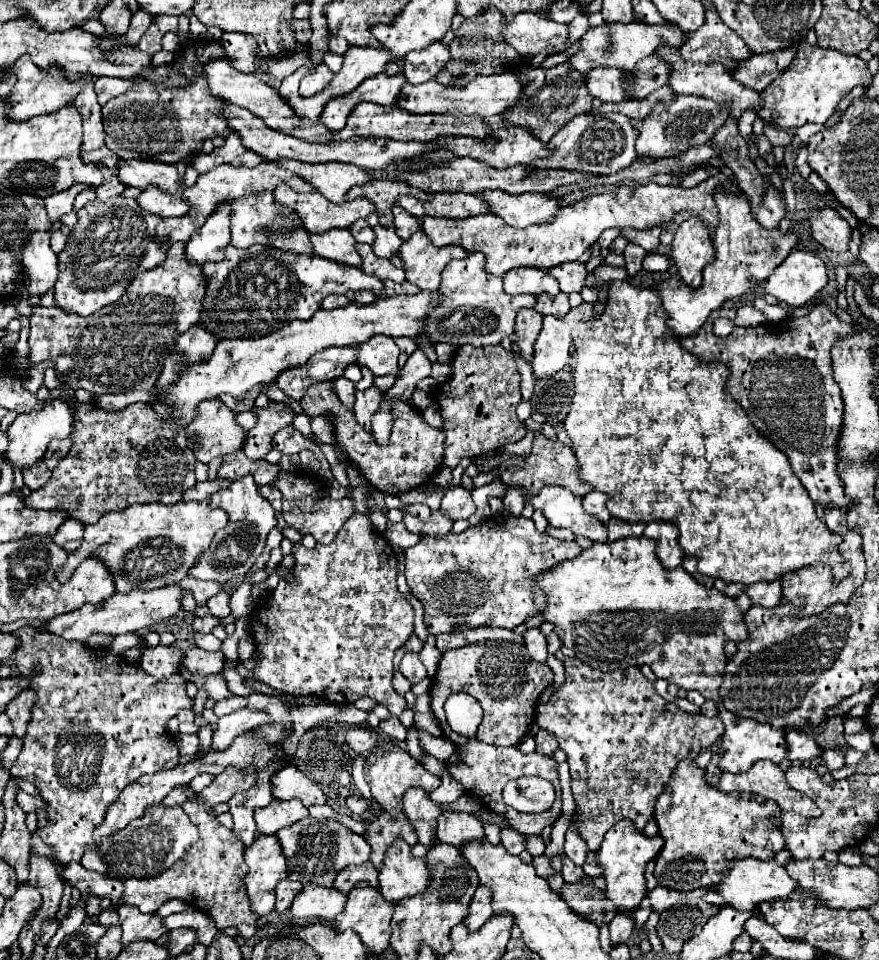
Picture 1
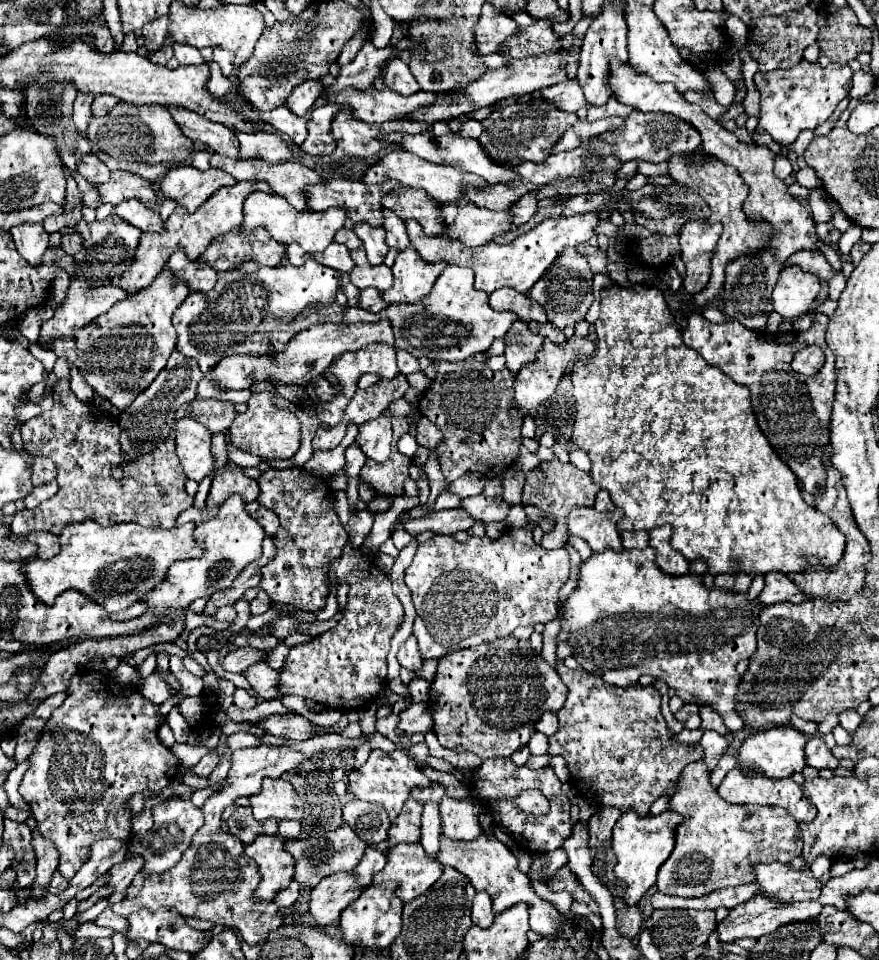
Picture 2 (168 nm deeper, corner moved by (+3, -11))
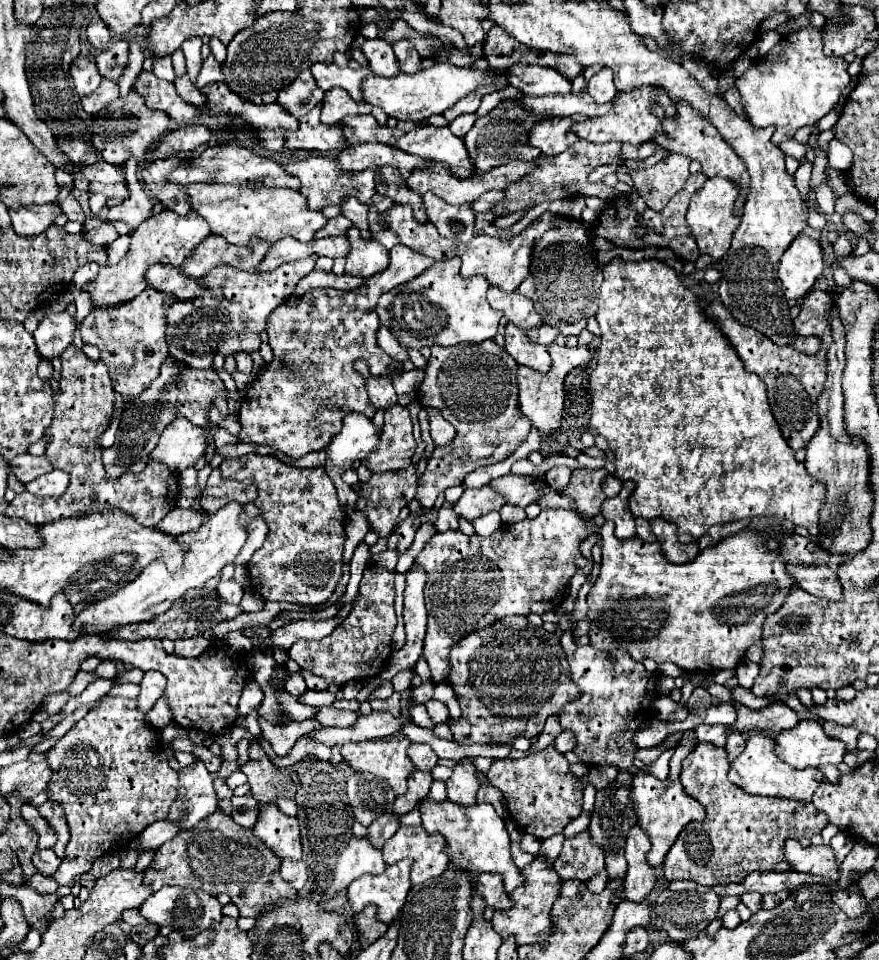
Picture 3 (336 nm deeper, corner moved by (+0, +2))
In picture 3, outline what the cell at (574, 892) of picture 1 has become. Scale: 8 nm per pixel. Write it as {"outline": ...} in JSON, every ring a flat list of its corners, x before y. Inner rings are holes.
{"outline":[[583,831,573,837,567,837,559,857,555,859,555,871,563,879,577,877,587,881,591,875,605,867,603,849,591,841,591,833]]}

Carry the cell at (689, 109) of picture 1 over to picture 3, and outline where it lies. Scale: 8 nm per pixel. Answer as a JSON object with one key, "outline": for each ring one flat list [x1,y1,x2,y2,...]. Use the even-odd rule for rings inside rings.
{"outline":[[637,87,633,91,627,93,619,93,613,99,613,107,609,109,609,113,595,117,595,119,587,119,583,123,573,123,567,131,575,133,579,139,591,141,591,143,603,143,603,141,621,141,621,143,631,143,631,145,639,145,645,141,651,141,655,131,661,131,661,121,651,113,651,105,655,105,655,101,659,101,659,105,663,105,667,109,667,115,675,113,675,103,663,95,659,95,655,87]]}

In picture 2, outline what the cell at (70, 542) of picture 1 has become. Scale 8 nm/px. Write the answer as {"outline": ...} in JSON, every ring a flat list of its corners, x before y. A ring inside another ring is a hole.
{"outline":[[26,534,22,536,34,544,38,544,38,558,54,558,60,554,60,542,58,542,58,536,56,534]]}

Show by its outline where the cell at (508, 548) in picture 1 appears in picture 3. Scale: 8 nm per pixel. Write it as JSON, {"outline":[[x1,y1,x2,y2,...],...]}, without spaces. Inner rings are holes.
{"outline":[[543,509,539,513,537,519,523,519,519,523,513,523,513,525,501,525,493,535,489,537,481,537,481,535,473,535,473,537,467,537,463,535,461,531,445,531,445,533,435,533,429,543,423,547,423,551,419,553,417,557,417,565,423,565,427,569,427,585,425,585,425,607,427,607,427,617,429,617,429,625,427,625,427,635,425,635,425,647,423,647,423,659,427,661,429,669,431,669,431,681,435,683,449,683,449,651,451,647,461,641,463,637,467,637,469,633,477,631,477,629,483,629,491,623,495,623,497,619,503,619,507,615,529,615,529,613,539,613,543,615,545,611,553,611,561,605,561,601,565,599,565,589,567,589,567,583,569,579,577,573,577,571,583,571,585,575,591,573,593,569,593,561,591,559,585,559,583,553,579,551,579,545,581,541,587,539,587,525,583,521,583,517,577,513,577,511,565,511,565,509]]}

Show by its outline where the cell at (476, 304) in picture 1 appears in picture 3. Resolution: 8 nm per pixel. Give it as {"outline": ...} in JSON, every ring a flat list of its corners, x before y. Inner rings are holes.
{"outline":[[421,273,413,281,385,293,377,303,377,315,381,325,391,329,391,333,397,335,397,341,407,349,481,343,495,337,503,317,503,313,491,309,487,289,489,283,483,277,463,279,459,273]]}

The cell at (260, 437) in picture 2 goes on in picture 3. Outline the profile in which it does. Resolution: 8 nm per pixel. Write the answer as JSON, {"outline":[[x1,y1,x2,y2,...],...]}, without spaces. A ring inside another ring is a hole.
{"outline":[[393,245,387,269,365,279,361,287,351,291,315,289,301,297,295,307,281,303,267,317,273,361,265,365,263,373,245,391,245,401,237,415,241,423,237,439,241,443,269,445,293,459,301,459,329,445,331,437,343,427,341,415,361,413,373,419,377,407,371,405,365,377,353,369,353,363,365,359,371,377,385,377,389,381,395,373,403,373,403,365,393,361,377,345,377,299,393,287,415,279,433,263,429,257,409,251,405,245]]}

